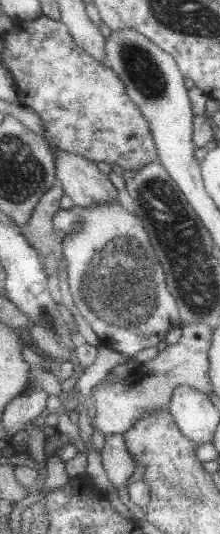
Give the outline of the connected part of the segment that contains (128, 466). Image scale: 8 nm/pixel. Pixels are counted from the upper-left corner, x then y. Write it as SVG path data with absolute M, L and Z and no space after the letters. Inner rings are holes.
M123 434L108 435L100 455L108 479L114 487L120 488L134 475L137 465L132 454L128 452Z

